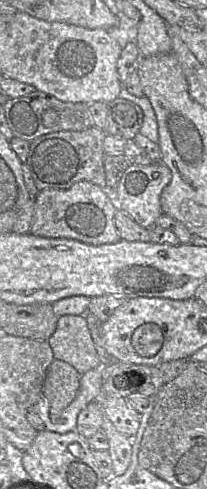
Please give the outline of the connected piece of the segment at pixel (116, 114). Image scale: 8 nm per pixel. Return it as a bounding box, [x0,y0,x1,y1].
[106,98,143,140]

